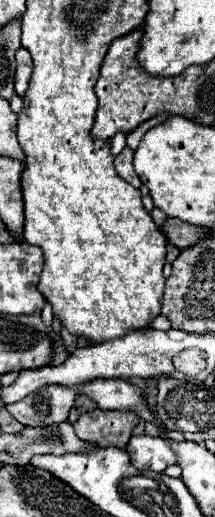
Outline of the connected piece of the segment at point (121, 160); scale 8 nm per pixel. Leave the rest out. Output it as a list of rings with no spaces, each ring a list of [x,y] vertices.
[[[123,148],[117,156],[115,156],[115,170],[119,172],[119,176],[123,180],[127,180],[129,184],[133,184],[135,188],[141,186],[141,180],[137,176],[137,172],[133,170],[133,150],[131,148]]]

